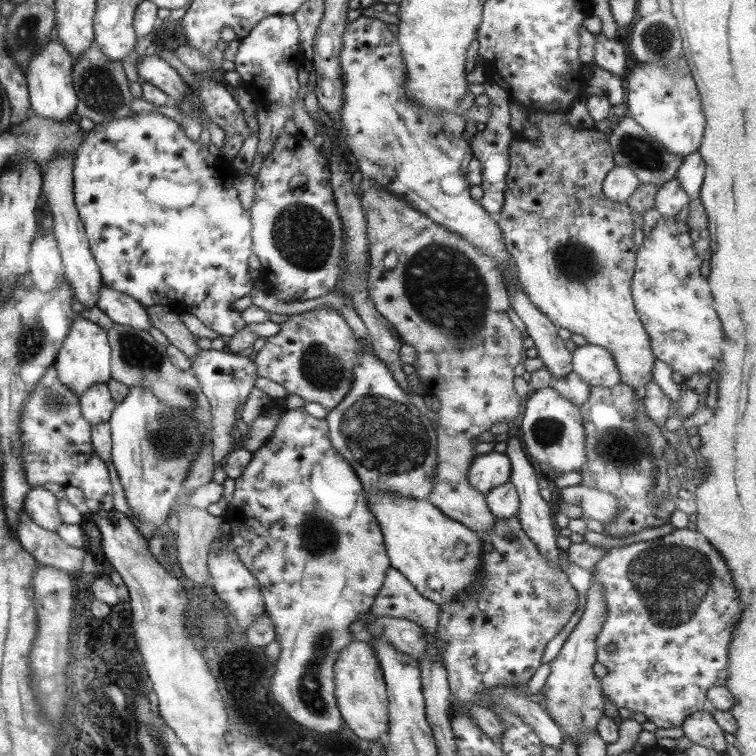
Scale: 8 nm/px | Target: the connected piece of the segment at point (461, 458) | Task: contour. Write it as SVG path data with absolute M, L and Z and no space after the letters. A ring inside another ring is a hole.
M362 179L360 188L369 242L368 294L381 315L397 328L402 342L413 345L418 352L414 363L417 375L427 392L434 394L441 404L435 422L438 439L434 489L428 500L448 518L464 524L475 533L487 532L497 519L490 512L485 495L478 492L467 479L468 469L476 456L474 447L479 442L473 438L490 431L494 424L503 422L512 425L506 434L506 437L510 436L517 428L523 407L523 399L514 389L514 368L521 360L524 339L506 313L511 307L506 284L495 260L478 252L459 234L436 224L372 180Z

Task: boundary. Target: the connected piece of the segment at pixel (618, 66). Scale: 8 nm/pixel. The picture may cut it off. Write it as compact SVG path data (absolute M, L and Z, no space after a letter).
M594 33L594 62L604 70L624 78L626 74L626 50L617 39L608 39L603 33Z

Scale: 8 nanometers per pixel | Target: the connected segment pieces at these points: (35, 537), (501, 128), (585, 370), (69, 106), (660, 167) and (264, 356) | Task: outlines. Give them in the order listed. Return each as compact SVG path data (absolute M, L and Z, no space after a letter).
M21 512L17 532L19 543L40 565L54 567L69 575L86 569L86 551L66 544L55 532L38 526L25 512Z
M487 80L483 85L485 86L486 96L490 98L488 106L490 116L485 122L484 130L478 132L476 140L471 142L471 148L473 156L482 166L482 182L480 186L483 189L483 197L479 200L479 203L491 216L497 217L498 214L502 213L502 207L504 207L505 203L506 178L510 168L510 143L518 135L510 127L510 100L512 98L508 91L491 80Z
M586 344L573 351L573 372L591 387L612 388L621 383L612 355L601 346Z
M53 33L53 38L33 56L28 65L27 85L31 110L40 118L52 118L57 120L70 120L70 116L76 113L77 96L73 87L73 58L65 51L63 44Z
M630 115L614 127L609 134L609 146L614 154L614 165L627 167L636 175L642 184L652 184L661 187L667 181L674 180L683 158L666 152L660 141L650 136Z
M330 307L290 315L288 320L279 324L279 331L268 338L266 345L254 354L258 374L282 384L288 393L298 394L306 403L321 404L330 412L352 388L352 369L362 350L358 340L344 317Z

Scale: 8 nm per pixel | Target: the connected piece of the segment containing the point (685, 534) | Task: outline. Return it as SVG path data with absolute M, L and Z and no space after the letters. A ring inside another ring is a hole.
M685 527L681 529L674 529L674 531L672 531L671 533L659 538L654 538L654 540L640 541L632 543L629 546L610 548L602 555L602 558L593 566L593 571L591 572L591 574L593 576L593 580L595 580L595 582L597 582L597 584L599 584L599 586L601 586L601 589L603 590L604 602L606 605L606 620L604 620L604 626L602 626L601 632L598 632L598 636L596 636L597 662L604 665L606 667L606 670L608 671L608 674L606 674L606 676L604 676L604 678L600 680L601 691L603 692L604 697L610 699L617 709L626 708L629 711L631 711L632 714L644 714L646 719L650 720L650 722L654 722L658 729L678 728L678 726L681 727L683 725L683 722L686 719L688 719L691 715L694 715L694 713L699 712L704 708L708 708L709 703L706 698L708 690L710 690L710 688L714 688L716 685L725 686L725 684L728 682L728 660L730 660L730 640L732 640L732 636L734 636L734 632L736 632L736 624L738 624L738 619L741 613L742 606L741 602L739 601L739 592L737 592L735 587L735 581L732 578L731 572L728 570L724 557L710 544L710 542L708 542L708 539L701 532L698 532L697 530L691 530L688 529L688 527ZM609 644L615 644L617 646L617 649L614 652L607 652L606 646Z

